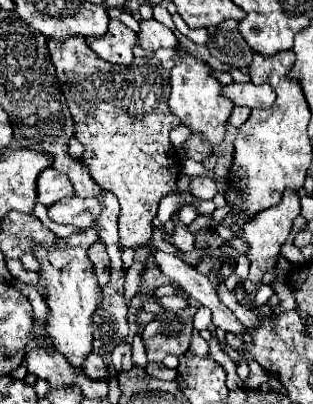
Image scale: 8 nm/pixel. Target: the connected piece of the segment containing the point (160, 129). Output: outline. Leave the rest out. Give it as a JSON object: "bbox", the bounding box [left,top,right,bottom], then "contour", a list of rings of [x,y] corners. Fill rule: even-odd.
{"bbox":[47,36,181,250],"contour":[[[71,36],[69,40],[47,42],[51,60],[57,70],[61,88],[65,90],[67,106],[75,122],[75,138],[83,144],[85,152],[79,158],[89,168],[89,176],[99,184],[101,190],[113,192],[119,200],[119,248],[139,250],[145,248],[153,236],[153,218],[157,216],[159,200],[175,192],[177,178],[181,174],[181,158],[169,142],[169,132],[179,122],[169,114],[165,98],[169,96],[169,72],[157,58],[135,58],[129,66],[109,64],[87,46],[85,38]]]}

